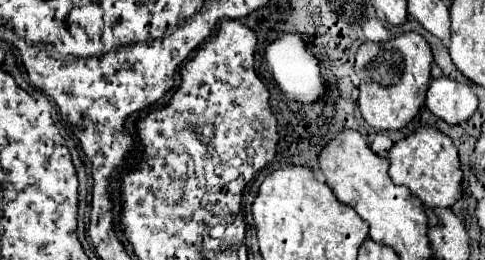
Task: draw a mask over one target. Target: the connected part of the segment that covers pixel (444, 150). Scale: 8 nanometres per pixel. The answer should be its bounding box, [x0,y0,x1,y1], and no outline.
[389,125,463,209]

